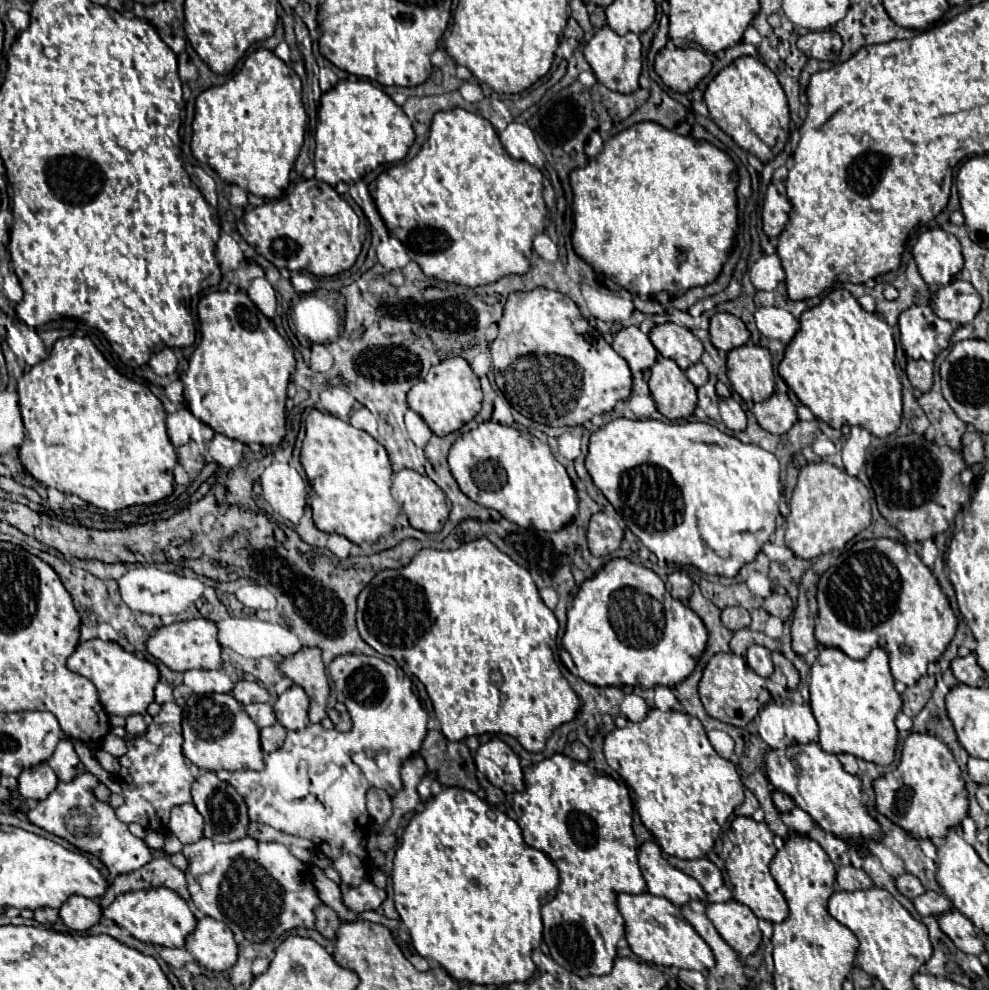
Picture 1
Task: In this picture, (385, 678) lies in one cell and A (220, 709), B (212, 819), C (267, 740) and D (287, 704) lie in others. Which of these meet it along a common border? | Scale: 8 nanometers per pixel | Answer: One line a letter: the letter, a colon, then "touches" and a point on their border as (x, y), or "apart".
A: touches (253, 769)
B: touches (243, 799)
C: touches (279, 747)
D: touches (297, 730)

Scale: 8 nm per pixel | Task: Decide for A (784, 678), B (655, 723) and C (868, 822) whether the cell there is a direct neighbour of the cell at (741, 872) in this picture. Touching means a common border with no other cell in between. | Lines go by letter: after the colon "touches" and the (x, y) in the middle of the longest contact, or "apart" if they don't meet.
A: apart
B: touches (725, 827)
C: apart

